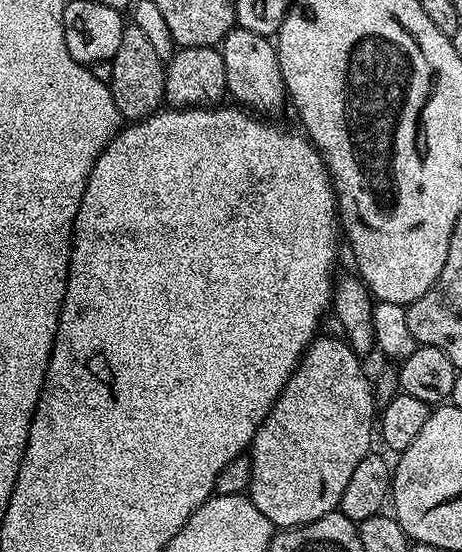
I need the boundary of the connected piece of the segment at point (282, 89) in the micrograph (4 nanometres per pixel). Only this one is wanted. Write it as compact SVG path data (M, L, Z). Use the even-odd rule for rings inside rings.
M234 26L221 44L225 61L227 95L238 106L252 113L279 111L288 102L287 86L281 77L281 65L275 52L274 42L261 33L250 32L241 26Z

